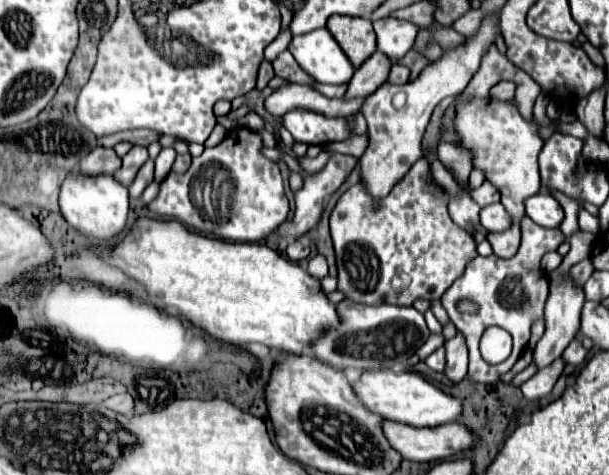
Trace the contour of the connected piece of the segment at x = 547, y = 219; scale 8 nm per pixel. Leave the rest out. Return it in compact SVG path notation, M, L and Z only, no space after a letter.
M549 193L529 197L525 201L525 213L541 227L559 227L563 221L563 207Z

